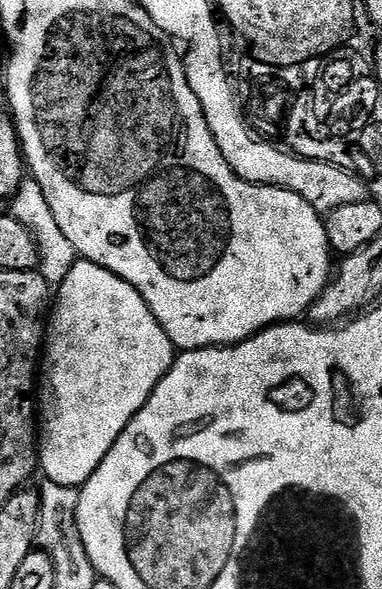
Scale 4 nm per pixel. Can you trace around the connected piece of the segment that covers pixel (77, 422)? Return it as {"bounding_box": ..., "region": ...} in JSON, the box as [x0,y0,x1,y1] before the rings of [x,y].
{"bounding_box":[38,258,174,489],"region":[[[83,258],[77,259],[75,266],[66,274],[66,278],[55,289],[54,303],[50,308],[50,319],[46,324],[46,339],[42,349],[42,371],[38,376],[38,468],[44,480],[58,483],[60,486],[79,489],[98,470],[98,466],[106,458],[106,454],[114,446],[114,442],[126,430],[126,426],[146,406],[146,402],[152,396],[152,391],[162,382],[165,374],[172,369],[174,359],[174,345],[172,339],[162,330],[162,326],[154,318],[154,314],[148,308],[148,303],[140,297],[138,290],[130,286],[122,278],[118,278],[110,270],[98,266],[94,262]]]}

